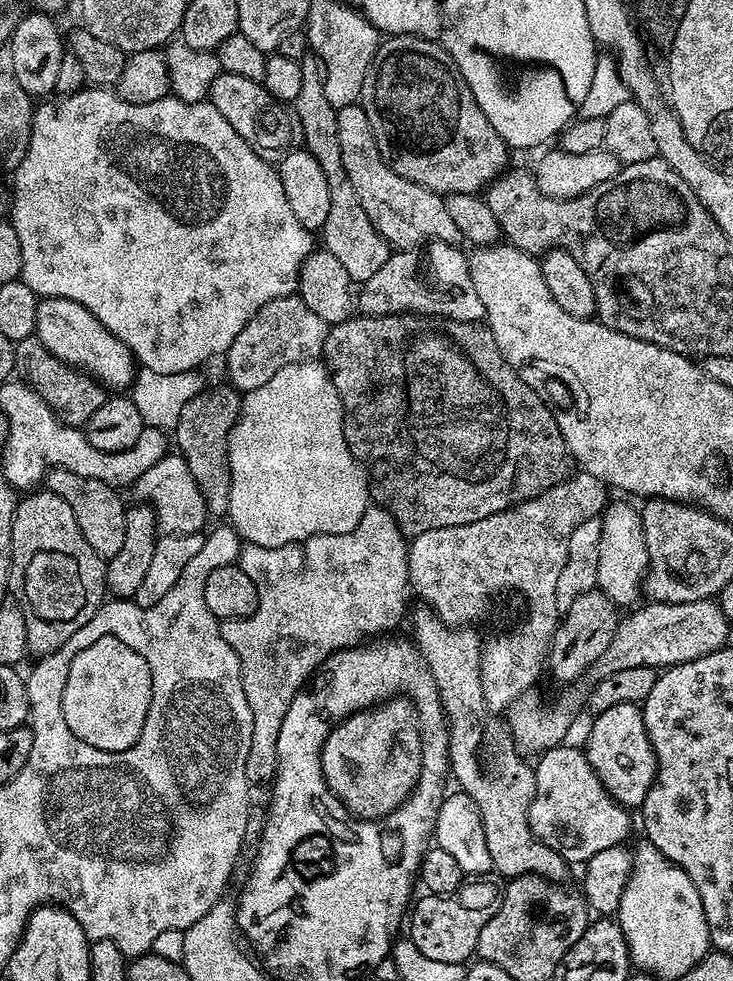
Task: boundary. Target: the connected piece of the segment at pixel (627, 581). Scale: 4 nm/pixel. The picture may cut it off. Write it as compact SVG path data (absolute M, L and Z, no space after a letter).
M616 499L605 507L599 517L602 538L598 538L596 588L607 594L613 604L632 606L641 599L639 596L642 596L642 581L648 571L648 547L640 517L640 508L637 505L627 504L627 502L632 503L627 499Z

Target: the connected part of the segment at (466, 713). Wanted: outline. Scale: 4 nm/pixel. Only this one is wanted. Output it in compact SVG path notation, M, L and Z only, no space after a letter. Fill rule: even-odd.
M423 606L424 608L411 609L410 620L412 616L412 632L414 643L420 649L420 653L424 655L424 661L428 664L430 674L434 678L434 682L438 686L438 694L440 695L440 704L444 707L444 717L448 720L448 763L450 765L450 776L454 781L456 779L455 787L461 792L465 792L474 802L474 806L478 806L478 814L482 818L482 831L486 834L486 846L490 849L490 858L492 859L492 867L498 873L501 872L504 878L511 878L514 876L545 876L547 880L555 880L557 882L567 881L568 871L570 865L567 860L562 858L562 854L558 854L554 850L550 850L550 846L545 844L537 838L534 830L530 830L530 822L528 815L530 814L530 802L536 797L536 773L531 763L527 764L525 757L522 755L519 748L516 746L516 740L512 736L512 729L508 727L508 721L503 715L495 712L490 712L486 706L486 698L482 694L482 674L480 673L480 649L482 647L482 636L475 632L475 627L472 626L449 626L442 617L432 609L431 606Z

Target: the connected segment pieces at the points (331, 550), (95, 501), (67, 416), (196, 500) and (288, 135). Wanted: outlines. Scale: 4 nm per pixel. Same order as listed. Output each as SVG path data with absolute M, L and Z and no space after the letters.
M370 506L366 514L362 514L362 522L346 534L311 536L299 544L277 548L250 543L241 547L238 563L246 574L250 574L258 590L258 606L254 614L246 618L223 621L220 633L226 642L230 642L234 654L238 654L242 690L246 690L246 702L250 702L254 718L250 754L246 754L249 785L271 785L275 781L278 730L282 730L282 718L286 718L286 710L290 710L294 694L298 694L298 690L308 683L308 677L323 660L344 648L363 645L369 638L391 633L388 631L398 627L403 616L405 619L404 603L410 597L408 545L409 541L392 515L382 507Z
M65 468L51 469L47 473L46 484L72 507L86 542L94 546L99 556L107 561L122 550L122 541L126 538L126 504L120 501L121 493L117 489L111 488L106 482L86 478Z
M37 335L15 341L15 345L19 375L48 403L58 419L63 424L87 425L90 414L94 414L94 410L98 410L98 406L102 406L106 399L105 385L72 364L62 362L62 358L52 354Z
M169 454L162 458L162 462L154 462L142 478L138 478L134 485L141 501L151 504L156 511L156 527L165 536L170 534L194 534L204 532L204 523L210 520L210 513L204 494L194 474L190 472L190 466L179 454Z
M221 71L218 74L218 78L214 78L214 86L208 91L208 100L218 110L218 114L222 114L222 118L226 118L226 122L230 122L230 126L234 126L234 130L238 130L240 137L254 151L258 152L263 160L279 162L284 159L286 154L290 154L301 147L304 135L302 134L302 126L298 122L295 111L285 101L275 100L264 89L261 81L242 78L238 74Z

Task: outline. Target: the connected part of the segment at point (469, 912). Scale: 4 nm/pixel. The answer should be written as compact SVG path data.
M472 878L461 884L455 892L424 894L420 901L415 901L410 912L410 937L414 946L426 954L426 958L464 964L476 956L478 934L482 934L482 926L494 918L502 895L501 885L488 879L492 878Z

